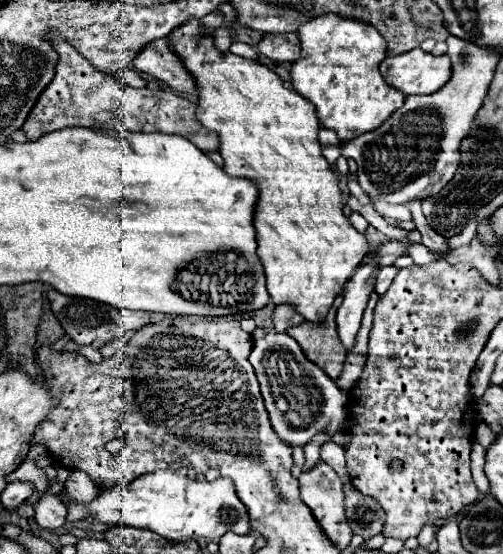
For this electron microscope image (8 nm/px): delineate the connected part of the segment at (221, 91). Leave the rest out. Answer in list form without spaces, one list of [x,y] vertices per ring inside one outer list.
[[[201,19],[183,23],[167,37],[179,61],[195,79],[197,91],[197,119],[203,127],[219,135],[219,153],[223,157],[223,171],[233,177],[249,179],[257,185],[259,199],[255,207],[255,231],[257,231],[257,257],[261,259],[267,275],[267,291],[275,305],[291,303],[307,321],[325,321],[335,295],[343,289],[345,281],[353,275],[355,267],[369,253],[365,237],[353,229],[341,209],[339,179],[331,165],[321,155],[317,141],[319,121],[313,103],[299,93],[285,89],[281,77],[259,61],[245,59],[233,53],[221,53],[215,47],[215,35],[211,35]]]

